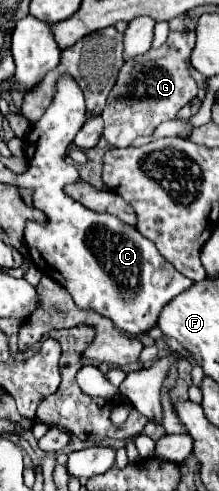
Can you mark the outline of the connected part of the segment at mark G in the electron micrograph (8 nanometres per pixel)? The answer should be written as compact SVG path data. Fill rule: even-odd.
M170 32L160 48L150 48L146 54L130 58L120 68L118 80L108 94L104 118L104 134L108 146L126 148L140 136L152 136L160 122L176 118L198 94L198 84L188 70L190 52L194 48L194 32Z

